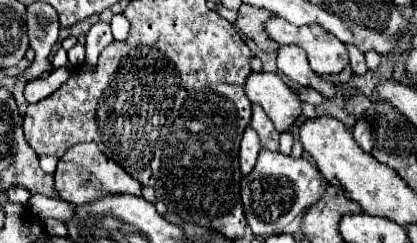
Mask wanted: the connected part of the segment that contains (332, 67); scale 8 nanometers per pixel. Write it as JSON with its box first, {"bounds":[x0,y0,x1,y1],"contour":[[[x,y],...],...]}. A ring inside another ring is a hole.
{"bounds":[264,16,348,76],"contour":[[[272,16],[264,24],[264,30],[280,46],[286,46],[286,44],[300,46],[308,54],[310,68],[318,76],[340,74],[348,64],[348,52],[342,46],[342,42],[334,34],[328,34],[318,24],[294,26],[290,22],[284,22],[282,18]]]}

